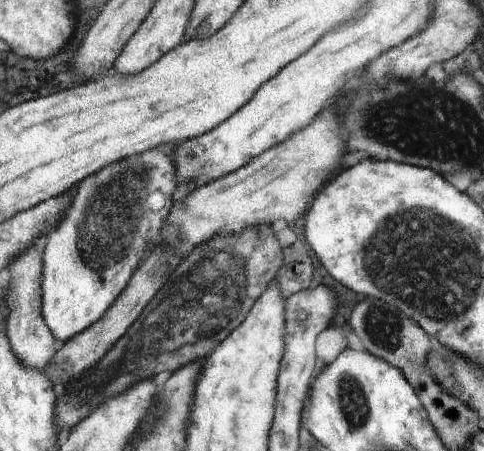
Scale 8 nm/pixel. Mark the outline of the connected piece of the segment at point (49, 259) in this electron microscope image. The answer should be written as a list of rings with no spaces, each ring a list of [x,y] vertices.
[[[177,142],[158,145],[157,148],[137,153],[135,157],[123,157],[123,161],[117,161],[115,165],[107,165],[107,169],[103,169],[103,173],[94,173],[95,177],[87,177],[87,181],[81,181],[77,185],[79,193],[75,193],[75,205],[71,205],[71,209],[65,211],[65,215],[59,220],[59,225],[55,225],[55,229],[51,229],[51,235],[49,235],[51,239],[47,241],[45,249],[45,270],[42,272],[42,314],[55,338],[66,342],[83,333],[93,323],[97,323],[129,285],[135,269],[149,251],[149,245],[155,243],[156,238],[159,237],[164,228],[167,216],[170,215],[171,201],[173,201],[171,195],[177,189],[178,162],[176,161],[176,150],[178,145]]]

